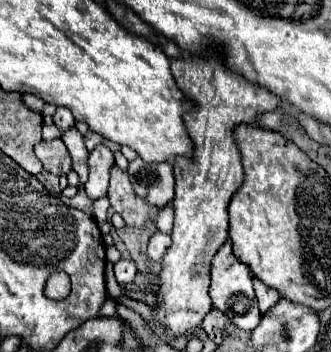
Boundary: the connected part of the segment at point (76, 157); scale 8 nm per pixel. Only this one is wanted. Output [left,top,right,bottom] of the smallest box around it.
[62,126,88,188]

